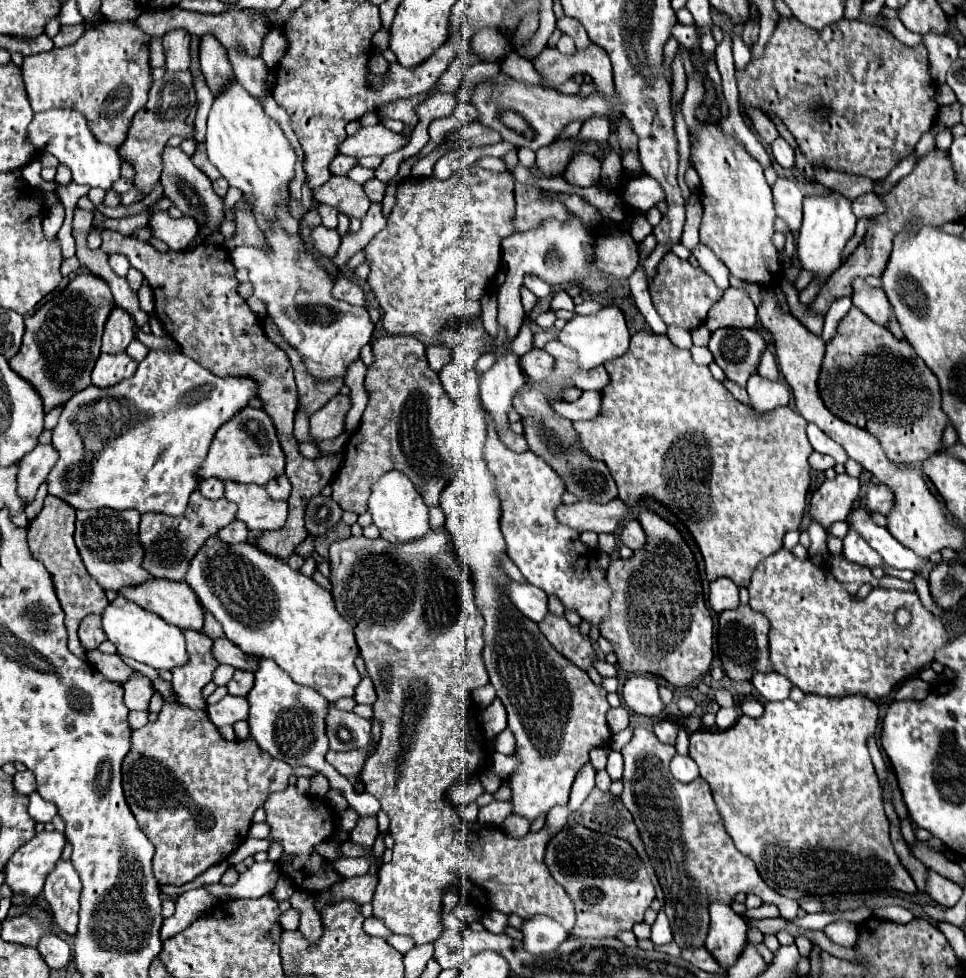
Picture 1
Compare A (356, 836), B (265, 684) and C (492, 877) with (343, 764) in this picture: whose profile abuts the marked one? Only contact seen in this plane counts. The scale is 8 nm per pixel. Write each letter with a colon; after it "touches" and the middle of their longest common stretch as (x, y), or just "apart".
A: apart
B: touches (335, 768)
C: touches (361, 768)

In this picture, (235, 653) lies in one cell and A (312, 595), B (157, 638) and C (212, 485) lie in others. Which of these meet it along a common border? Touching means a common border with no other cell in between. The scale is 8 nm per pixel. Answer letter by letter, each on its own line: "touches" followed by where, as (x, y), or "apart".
A: touches (241, 648)
B: apart
C: apart

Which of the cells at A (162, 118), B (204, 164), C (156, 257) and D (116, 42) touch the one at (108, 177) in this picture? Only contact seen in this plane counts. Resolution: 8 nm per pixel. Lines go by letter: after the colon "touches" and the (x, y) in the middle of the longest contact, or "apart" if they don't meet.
A: touches (120, 155)
B: apart
C: apart
D: touches (86, 122)

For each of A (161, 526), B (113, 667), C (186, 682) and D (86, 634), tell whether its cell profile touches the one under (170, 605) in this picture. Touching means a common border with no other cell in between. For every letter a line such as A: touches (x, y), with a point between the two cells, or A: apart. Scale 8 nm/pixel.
A: touches (169, 579)
B: apart
C: touches (193, 629)
D: apart

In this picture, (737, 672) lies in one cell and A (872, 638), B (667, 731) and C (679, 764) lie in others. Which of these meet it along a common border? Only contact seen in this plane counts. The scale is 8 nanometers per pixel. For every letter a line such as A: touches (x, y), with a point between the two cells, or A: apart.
A: touches (767, 634)
B: apart
C: apart

